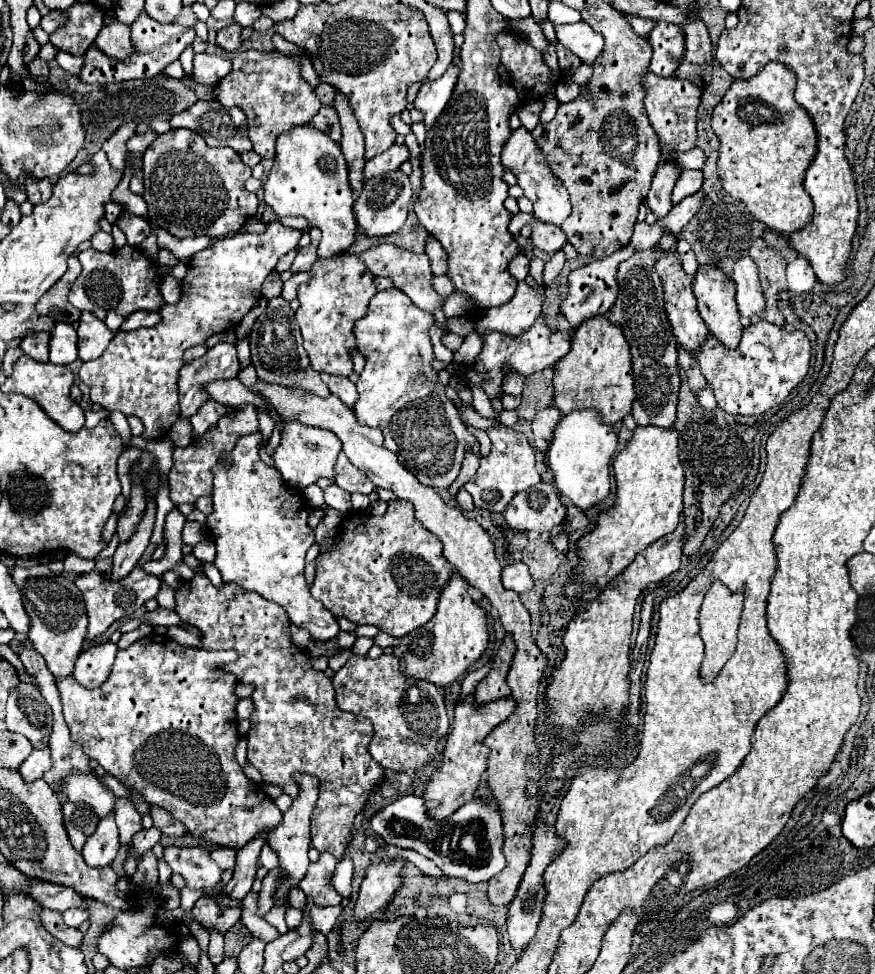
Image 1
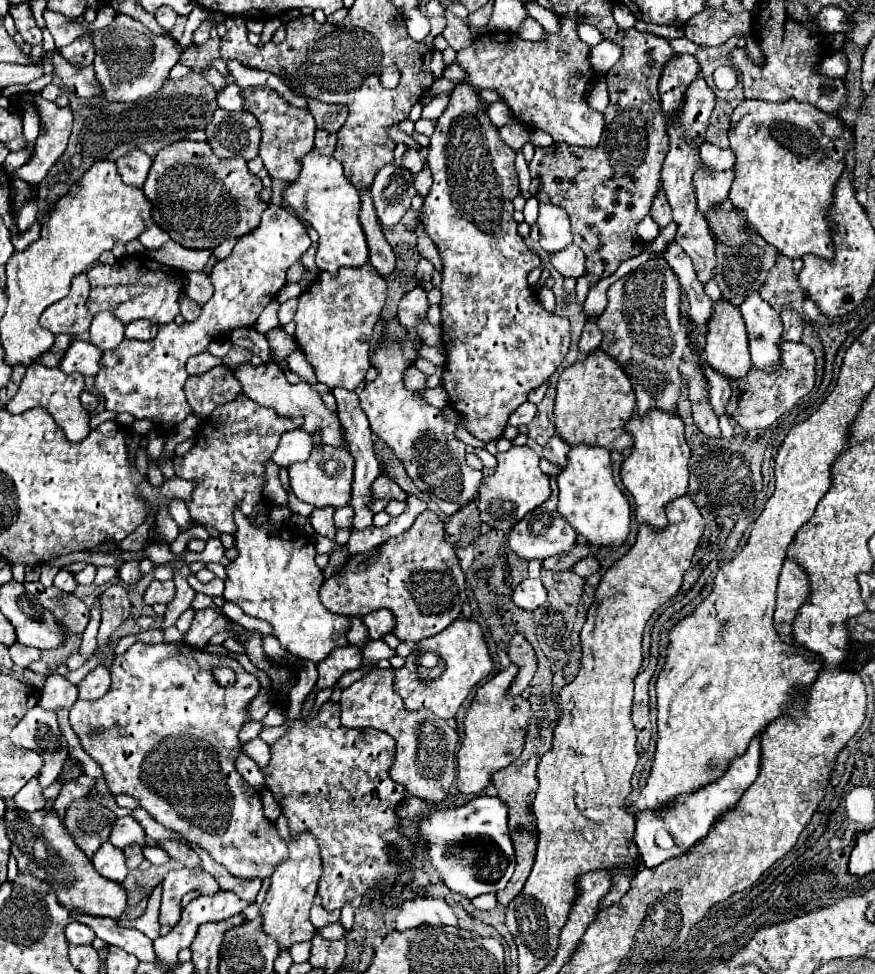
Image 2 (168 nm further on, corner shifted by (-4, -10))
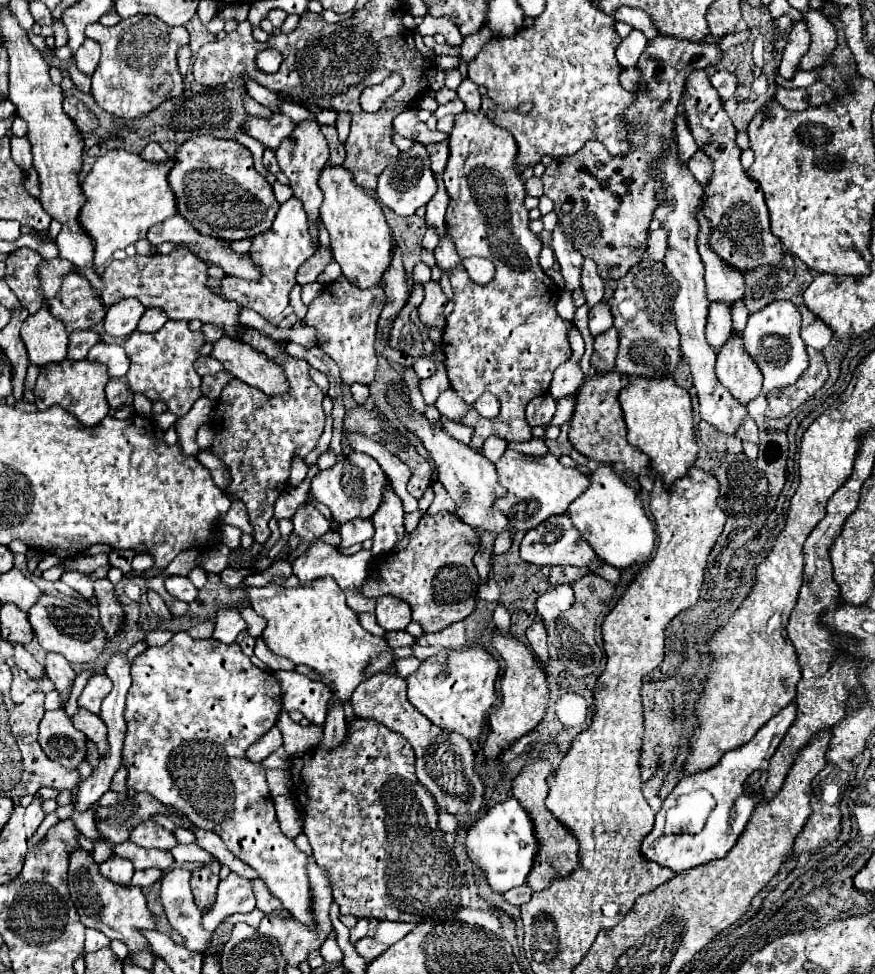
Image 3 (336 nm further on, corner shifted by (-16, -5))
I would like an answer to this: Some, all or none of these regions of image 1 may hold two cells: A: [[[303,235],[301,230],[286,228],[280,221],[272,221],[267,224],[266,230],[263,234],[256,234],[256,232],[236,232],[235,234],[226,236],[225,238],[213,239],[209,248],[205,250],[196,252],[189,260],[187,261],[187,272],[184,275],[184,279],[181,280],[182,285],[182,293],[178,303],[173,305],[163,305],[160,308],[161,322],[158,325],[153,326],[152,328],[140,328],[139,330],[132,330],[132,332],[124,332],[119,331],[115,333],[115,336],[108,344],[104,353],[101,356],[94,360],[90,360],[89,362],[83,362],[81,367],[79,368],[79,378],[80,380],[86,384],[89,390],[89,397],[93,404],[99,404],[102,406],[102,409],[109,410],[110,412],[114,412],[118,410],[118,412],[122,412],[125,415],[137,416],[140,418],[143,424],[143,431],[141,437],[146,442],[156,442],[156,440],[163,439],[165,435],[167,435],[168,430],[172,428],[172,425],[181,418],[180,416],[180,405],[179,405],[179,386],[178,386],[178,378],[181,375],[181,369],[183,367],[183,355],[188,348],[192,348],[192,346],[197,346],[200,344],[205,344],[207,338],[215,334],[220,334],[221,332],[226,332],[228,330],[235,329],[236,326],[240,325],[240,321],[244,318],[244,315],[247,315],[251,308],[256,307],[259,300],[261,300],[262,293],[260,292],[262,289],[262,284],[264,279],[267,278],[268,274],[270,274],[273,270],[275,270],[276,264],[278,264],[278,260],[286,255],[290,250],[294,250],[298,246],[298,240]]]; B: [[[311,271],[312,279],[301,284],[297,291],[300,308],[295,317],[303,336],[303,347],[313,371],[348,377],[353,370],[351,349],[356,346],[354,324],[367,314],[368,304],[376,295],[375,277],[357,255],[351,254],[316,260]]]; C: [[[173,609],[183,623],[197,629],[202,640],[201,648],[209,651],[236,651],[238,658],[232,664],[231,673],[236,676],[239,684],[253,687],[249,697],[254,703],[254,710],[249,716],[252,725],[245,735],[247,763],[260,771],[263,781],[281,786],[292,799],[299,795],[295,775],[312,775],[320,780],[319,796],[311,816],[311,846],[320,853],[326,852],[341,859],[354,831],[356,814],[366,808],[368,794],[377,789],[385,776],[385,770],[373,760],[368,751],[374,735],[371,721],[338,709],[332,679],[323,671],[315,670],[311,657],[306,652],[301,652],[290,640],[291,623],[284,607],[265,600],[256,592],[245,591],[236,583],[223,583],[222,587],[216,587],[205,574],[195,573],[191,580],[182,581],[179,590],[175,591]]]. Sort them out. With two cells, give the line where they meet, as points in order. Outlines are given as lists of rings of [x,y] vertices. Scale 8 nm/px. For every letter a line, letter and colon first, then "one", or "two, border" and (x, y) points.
A: one
B: one
C: one

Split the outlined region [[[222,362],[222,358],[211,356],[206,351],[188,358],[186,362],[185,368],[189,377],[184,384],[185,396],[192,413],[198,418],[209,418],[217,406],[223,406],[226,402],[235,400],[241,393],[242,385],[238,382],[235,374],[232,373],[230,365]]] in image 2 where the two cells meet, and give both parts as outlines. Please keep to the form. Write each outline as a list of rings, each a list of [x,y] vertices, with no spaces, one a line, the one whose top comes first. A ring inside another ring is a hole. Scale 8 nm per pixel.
[[[206,351],[202,354],[197,354],[197,356],[192,356],[188,358],[186,362],[186,373],[189,375],[200,375],[205,372],[209,372],[215,366],[222,365],[222,358],[217,358],[211,356]]]
[[[230,365],[215,366],[209,372],[189,375],[184,391],[187,402],[198,418],[209,418],[217,406],[235,400],[242,390]]]

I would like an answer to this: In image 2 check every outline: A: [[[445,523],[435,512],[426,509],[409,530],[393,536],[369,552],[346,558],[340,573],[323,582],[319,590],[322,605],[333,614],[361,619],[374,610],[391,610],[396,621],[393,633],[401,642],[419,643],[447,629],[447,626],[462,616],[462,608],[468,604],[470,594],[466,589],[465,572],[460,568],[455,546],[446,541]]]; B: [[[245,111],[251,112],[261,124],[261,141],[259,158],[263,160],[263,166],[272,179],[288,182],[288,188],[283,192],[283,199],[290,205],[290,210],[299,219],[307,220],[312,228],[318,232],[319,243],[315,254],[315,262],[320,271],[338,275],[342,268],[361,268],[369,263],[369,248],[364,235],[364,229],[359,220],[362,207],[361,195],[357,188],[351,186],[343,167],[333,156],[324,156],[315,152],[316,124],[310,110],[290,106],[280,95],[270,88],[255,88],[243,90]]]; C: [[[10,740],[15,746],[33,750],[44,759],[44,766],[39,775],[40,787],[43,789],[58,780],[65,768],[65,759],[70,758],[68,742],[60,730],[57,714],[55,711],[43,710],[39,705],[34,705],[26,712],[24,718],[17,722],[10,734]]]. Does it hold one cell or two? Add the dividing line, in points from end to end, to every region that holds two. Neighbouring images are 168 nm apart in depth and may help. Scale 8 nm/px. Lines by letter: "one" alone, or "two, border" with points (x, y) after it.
A: one
B: two, border (313, 151), (309, 151), (300, 159), (299, 173), (288, 185)
C: one

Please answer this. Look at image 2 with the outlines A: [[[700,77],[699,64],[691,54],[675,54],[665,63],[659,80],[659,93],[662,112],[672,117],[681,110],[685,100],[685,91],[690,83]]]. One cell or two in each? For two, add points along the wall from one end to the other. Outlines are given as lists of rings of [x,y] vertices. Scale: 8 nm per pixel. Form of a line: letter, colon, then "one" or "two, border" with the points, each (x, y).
A: one

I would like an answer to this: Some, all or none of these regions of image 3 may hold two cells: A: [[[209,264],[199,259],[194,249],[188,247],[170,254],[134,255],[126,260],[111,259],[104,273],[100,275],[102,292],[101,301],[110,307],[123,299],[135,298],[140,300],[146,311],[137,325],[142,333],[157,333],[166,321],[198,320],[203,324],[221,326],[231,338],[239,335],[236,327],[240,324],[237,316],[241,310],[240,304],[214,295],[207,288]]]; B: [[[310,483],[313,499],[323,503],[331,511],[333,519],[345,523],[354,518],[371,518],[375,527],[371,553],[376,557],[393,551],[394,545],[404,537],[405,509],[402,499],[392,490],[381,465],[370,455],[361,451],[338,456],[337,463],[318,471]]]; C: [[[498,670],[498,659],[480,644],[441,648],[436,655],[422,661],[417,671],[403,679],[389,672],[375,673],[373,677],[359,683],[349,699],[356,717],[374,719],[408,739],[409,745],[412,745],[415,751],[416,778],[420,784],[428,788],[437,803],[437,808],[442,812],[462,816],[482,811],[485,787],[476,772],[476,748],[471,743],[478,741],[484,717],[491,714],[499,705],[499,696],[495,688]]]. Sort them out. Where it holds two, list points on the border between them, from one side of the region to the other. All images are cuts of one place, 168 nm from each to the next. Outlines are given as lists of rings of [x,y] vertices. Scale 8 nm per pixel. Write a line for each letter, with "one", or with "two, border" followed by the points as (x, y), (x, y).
A: two, border (146, 309), (155, 306), (169, 318)
B: two, border (387, 480), (380, 490), (380, 501), (371, 518)
C: two, border (403, 679), (407, 700), (417, 710), (437, 725), (448, 730), (456, 730), (471, 742)

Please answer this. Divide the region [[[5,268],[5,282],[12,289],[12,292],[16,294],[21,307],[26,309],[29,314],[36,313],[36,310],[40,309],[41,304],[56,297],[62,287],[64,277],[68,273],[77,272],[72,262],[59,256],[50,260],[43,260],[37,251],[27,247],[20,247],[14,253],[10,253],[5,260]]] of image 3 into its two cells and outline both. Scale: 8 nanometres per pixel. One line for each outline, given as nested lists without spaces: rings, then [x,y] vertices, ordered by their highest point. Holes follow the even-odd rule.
[[[27,247],[16,249],[5,260],[6,276],[4,280],[16,294],[21,307],[29,314],[36,313],[41,304],[45,303],[37,275],[38,264],[42,260],[43,258],[37,251]]]
[[[59,256],[50,260],[42,260],[38,264],[39,288],[44,301],[56,297],[62,287],[64,277],[72,272],[77,272],[75,265]]]

